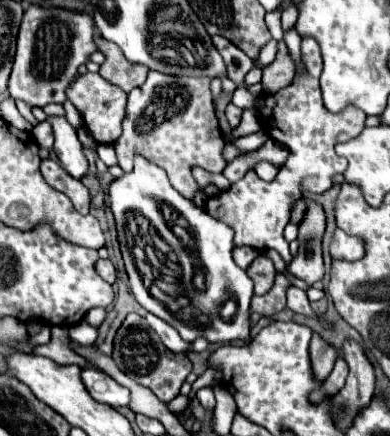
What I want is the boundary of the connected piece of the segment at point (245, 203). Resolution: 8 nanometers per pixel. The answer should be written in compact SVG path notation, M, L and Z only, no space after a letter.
M305 38L301 44L301 52L307 66L307 76L295 76L287 88L265 96L265 110L261 110L261 122L267 134L273 140L285 144L291 156L279 168L279 174L273 182L263 182L261 178L257 178L254 170L250 170L239 182L231 184L229 190L209 198L205 204L205 210L211 216L233 228L237 246L245 244L255 250L275 248L287 262L287 268L293 256L289 244L283 238L283 228L289 222L293 202L307 194L303 190L323 192L333 186L333 176L345 172L345 158L337 156L333 146L337 142L353 140L357 134L361 134L367 118L365 112L357 108L347 108L341 114L329 112L323 104L319 88L319 74L323 68L319 44L311 38Z

